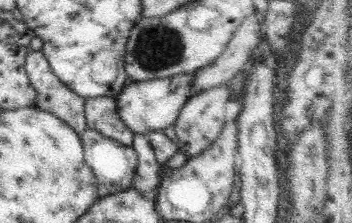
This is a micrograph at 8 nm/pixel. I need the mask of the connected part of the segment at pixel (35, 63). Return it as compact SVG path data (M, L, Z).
M31 50L26 55L24 68L37 92L36 107L55 114L72 127L77 135L83 133L87 129L84 116L85 100L61 83L50 70L51 66L43 52Z

